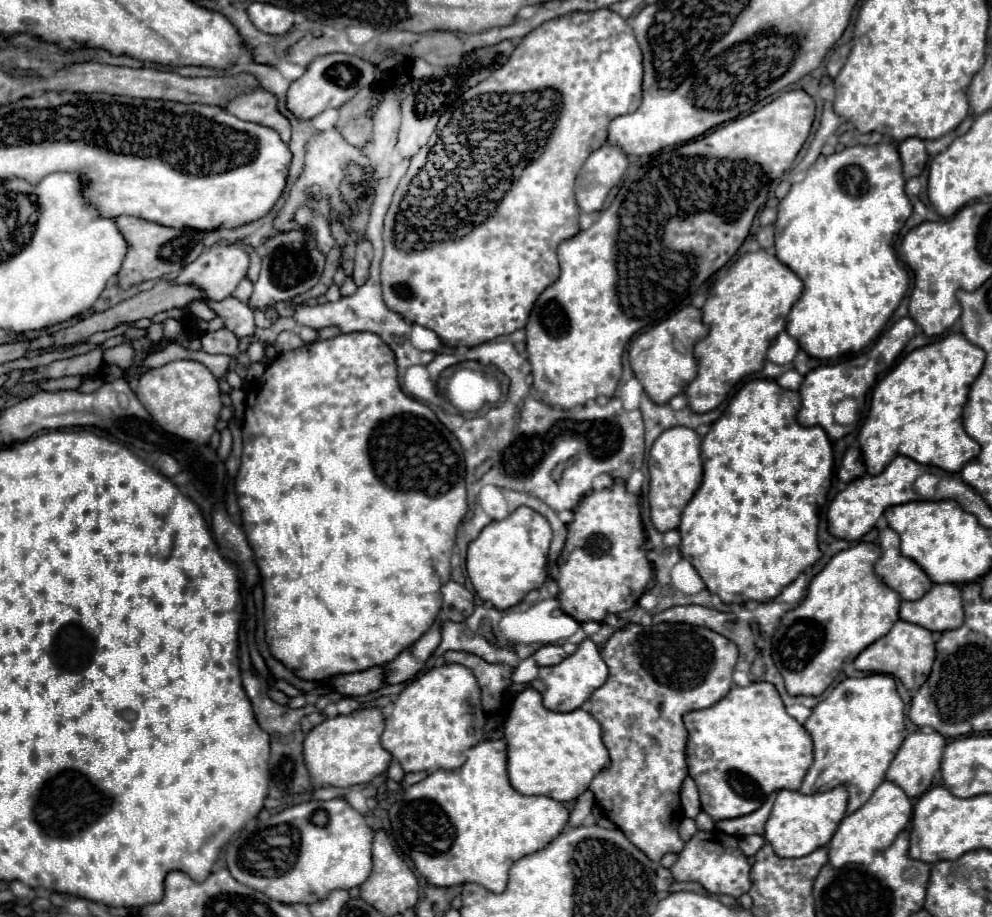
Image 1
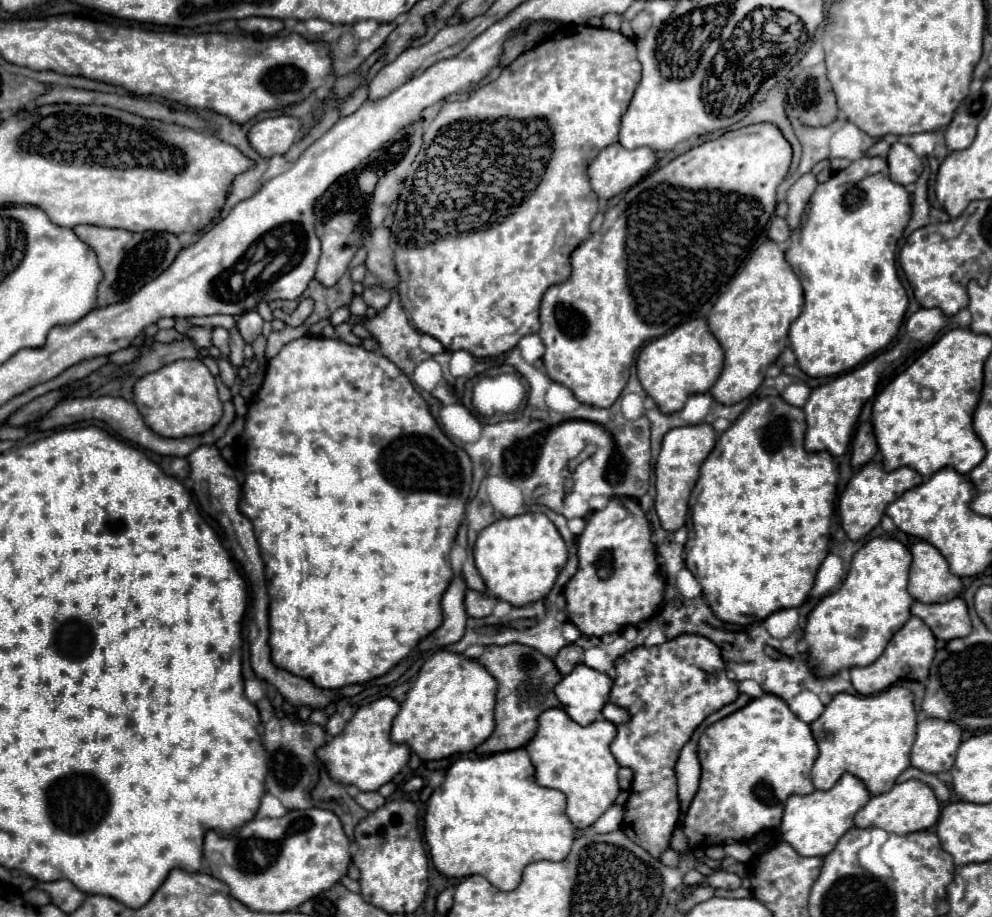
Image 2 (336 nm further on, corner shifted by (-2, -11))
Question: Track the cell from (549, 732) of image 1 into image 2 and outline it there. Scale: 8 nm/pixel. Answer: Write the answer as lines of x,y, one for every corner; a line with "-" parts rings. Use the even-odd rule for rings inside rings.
548,709
538,719
538,731
534,739
524,747
536,767
536,781
542,787
558,789
566,793
566,815
574,827
590,827
604,811
616,801
620,785
616,779
618,763
610,751
610,743
616,737
616,725
606,719
582,727
572,721
562,709

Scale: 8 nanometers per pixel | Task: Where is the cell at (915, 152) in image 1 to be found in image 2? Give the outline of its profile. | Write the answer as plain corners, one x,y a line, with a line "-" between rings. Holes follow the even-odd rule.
894,143
886,155
890,179
900,185
914,183
922,173
922,159
904,143

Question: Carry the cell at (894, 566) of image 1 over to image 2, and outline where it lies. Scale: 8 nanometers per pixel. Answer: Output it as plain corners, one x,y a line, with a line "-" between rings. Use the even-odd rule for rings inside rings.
926,541
912,549
908,593
920,603
944,603
962,593
962,579
952,575
946,559

